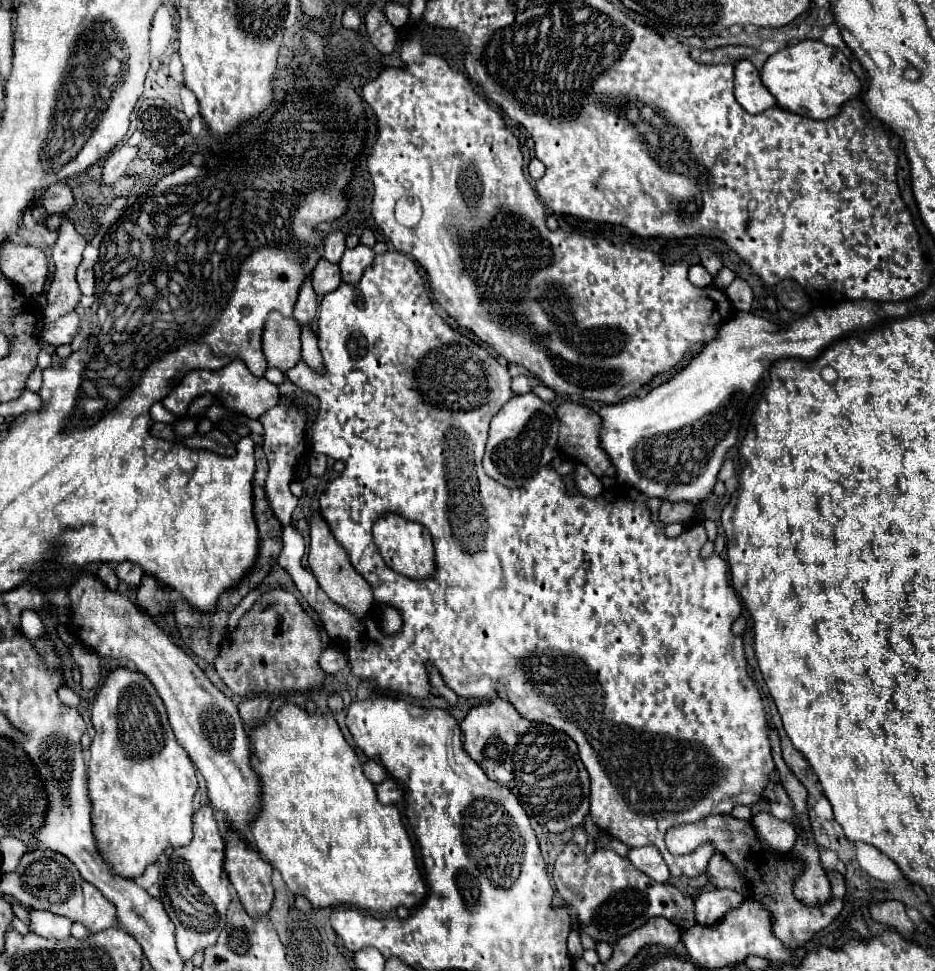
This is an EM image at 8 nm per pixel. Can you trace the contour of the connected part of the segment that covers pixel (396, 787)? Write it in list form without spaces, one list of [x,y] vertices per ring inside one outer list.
[[[387,778],[385,782],[377,784],[377,796],[383,804],[397,804],[399,800],[403,800],[403,786],[397,780]]]

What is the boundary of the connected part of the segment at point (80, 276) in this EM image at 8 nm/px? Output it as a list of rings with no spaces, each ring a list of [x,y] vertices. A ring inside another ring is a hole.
[[[83,260],[77,268],[77,282],[85,296],[91,296],[95,292],[95,274],[93,274],[93,262]]]

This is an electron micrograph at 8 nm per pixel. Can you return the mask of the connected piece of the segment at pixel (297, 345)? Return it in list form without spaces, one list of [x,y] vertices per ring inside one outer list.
[[[271,312],[263,332],[263,354],[269,366],[287,372],[301,358],[301,328],[295,318],[285,318],[279,312]]]

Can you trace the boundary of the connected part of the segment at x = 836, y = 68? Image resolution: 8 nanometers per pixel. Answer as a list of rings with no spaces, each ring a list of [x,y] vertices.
[[[803,40],[769,56],[761,70],[761,80],[775,96],[779,106],[815,120],[827,120],[835,116],[845,100],[855,98],[861,92],[861,82],[851,72],[849,60],[843,56],[843,52],[825,46],[819,40]]]

